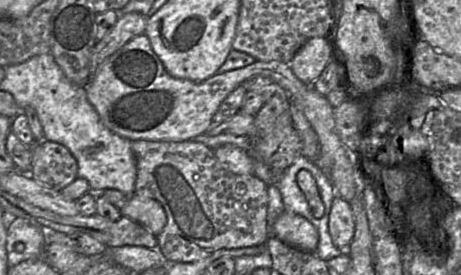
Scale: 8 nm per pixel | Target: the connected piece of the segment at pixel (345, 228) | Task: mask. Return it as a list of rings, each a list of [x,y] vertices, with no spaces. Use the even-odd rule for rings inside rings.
[[[337,194],[332,202],[328,227],[333,244],[340,250],[347,250],[355,233],[355,222],[349,202]]]

